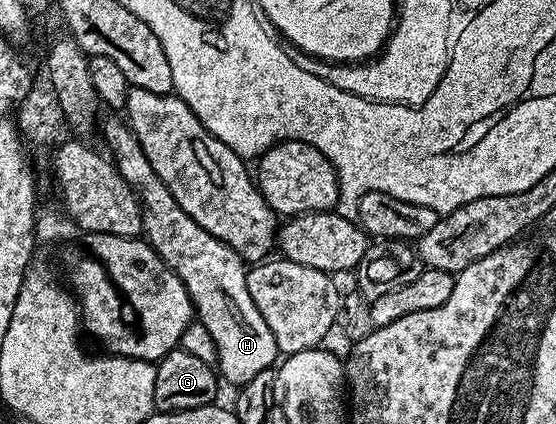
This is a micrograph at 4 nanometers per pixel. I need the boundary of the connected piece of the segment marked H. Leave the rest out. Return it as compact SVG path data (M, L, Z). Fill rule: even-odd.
M124 120L107 122L105 139L109 143L108 152L113 164L141 202L144 236L165 260L166 267L185 284L189 298L193 300L196 320L211 331L211 339L217 348L215 365L220 376L224 380L226 377L233 387L240 387L255 379L259 371L274 368L279 361L275 335L271 335L271 327L263 323L263 315L259 315L259 307L255 307L251 291L247 291L246 262L231 251L231 247L215 239L215 235L203 231L191 215L181 210L171 191L167 191L163 179L151 171L143 147L139 147L137 136Z

